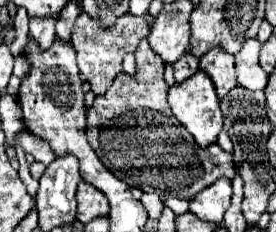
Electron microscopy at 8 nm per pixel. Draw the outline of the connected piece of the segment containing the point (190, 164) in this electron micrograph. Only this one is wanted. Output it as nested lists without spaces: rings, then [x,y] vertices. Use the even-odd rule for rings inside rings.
[[[147,39],[139,43],[135,59],[137,73],[119,73],[111,89],[97,95],[93,105],[87,109],[87,139],[101,163],[127,185],[147,193],[157,193],[159,197],[173,195],[179,199],[193,199],[199,191],[203,191],[203,187],[215,183],[215,179],[233,179],[233,157],[217,143],[203,149],[195,143],[195,139],[191,139],[191,133],[183,125],[161,123],[171,117],[167,103],[169,85],[164,79],[164,63],[155,51],[151,51]],[[121,119],[127,121],[121,125]]]

